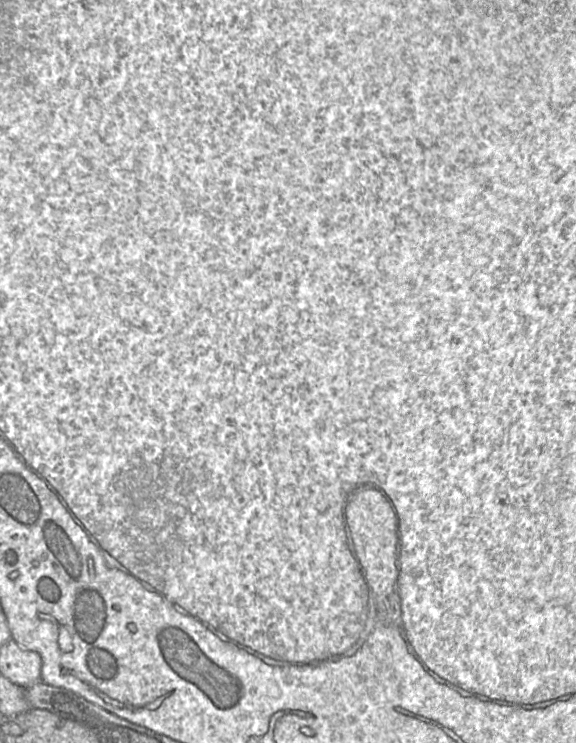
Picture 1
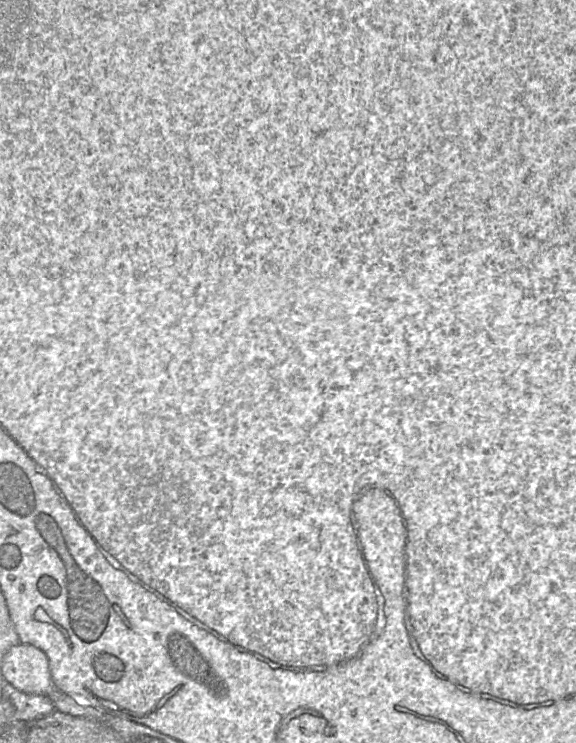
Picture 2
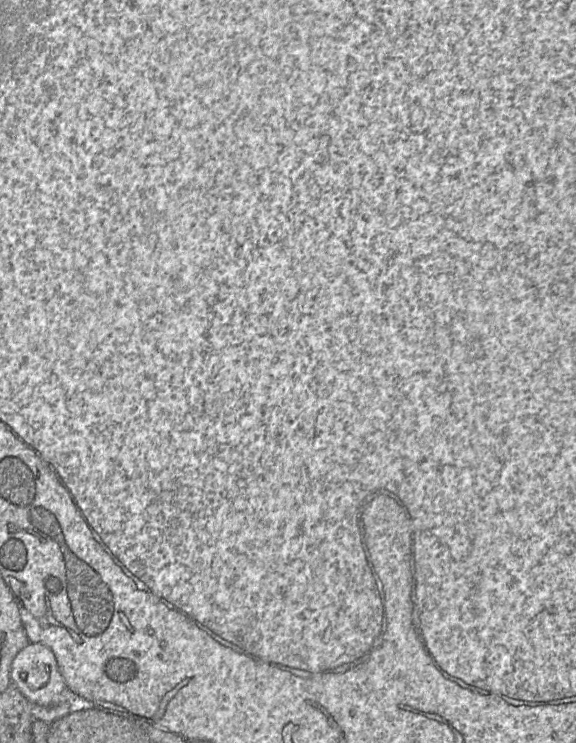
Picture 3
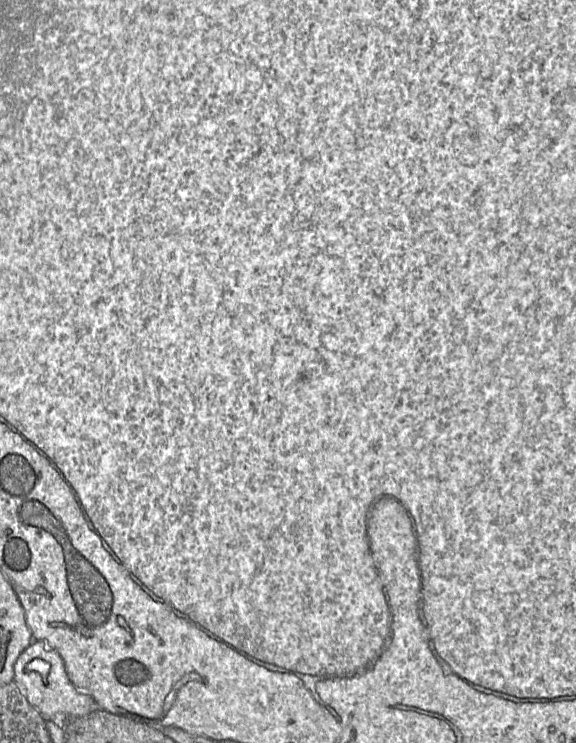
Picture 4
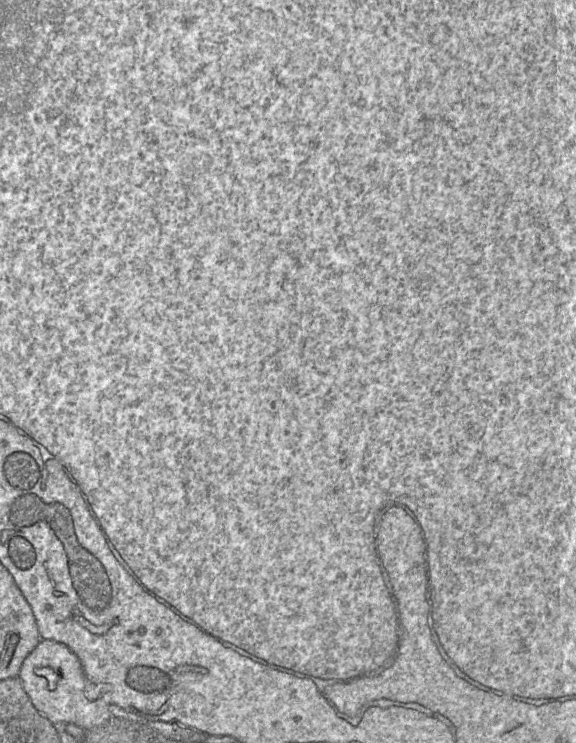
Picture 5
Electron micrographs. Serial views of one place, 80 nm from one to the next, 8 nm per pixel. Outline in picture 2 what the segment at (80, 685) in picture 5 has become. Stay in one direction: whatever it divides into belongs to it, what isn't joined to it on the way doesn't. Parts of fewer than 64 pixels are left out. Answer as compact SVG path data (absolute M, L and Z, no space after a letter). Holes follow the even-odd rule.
M16 644L3 656L3 678L19 691L47 695L54 686L47 655L29 644Z

